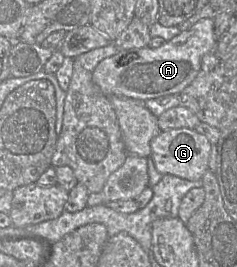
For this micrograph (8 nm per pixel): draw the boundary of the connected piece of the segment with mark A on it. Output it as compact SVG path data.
M205 18L160 47L123 50L103 59L92 71L92 79L106 96L146 101L170 94L178 95L196 78L202 57L214 51L216 44L214 22Z

